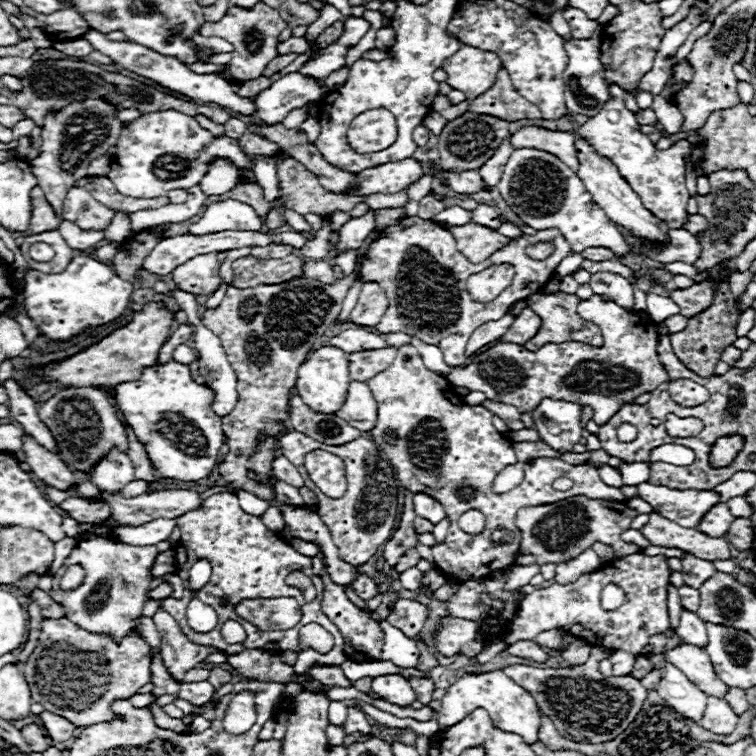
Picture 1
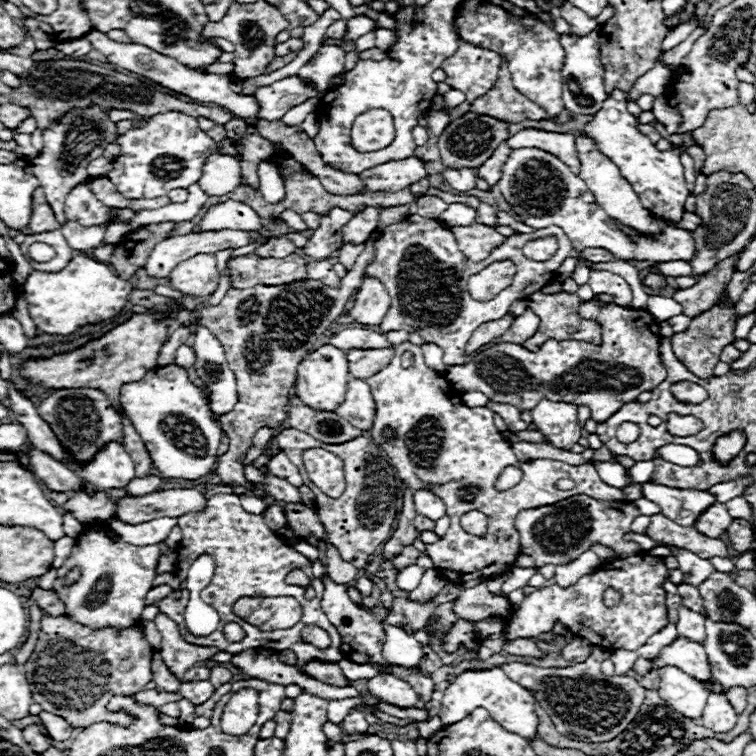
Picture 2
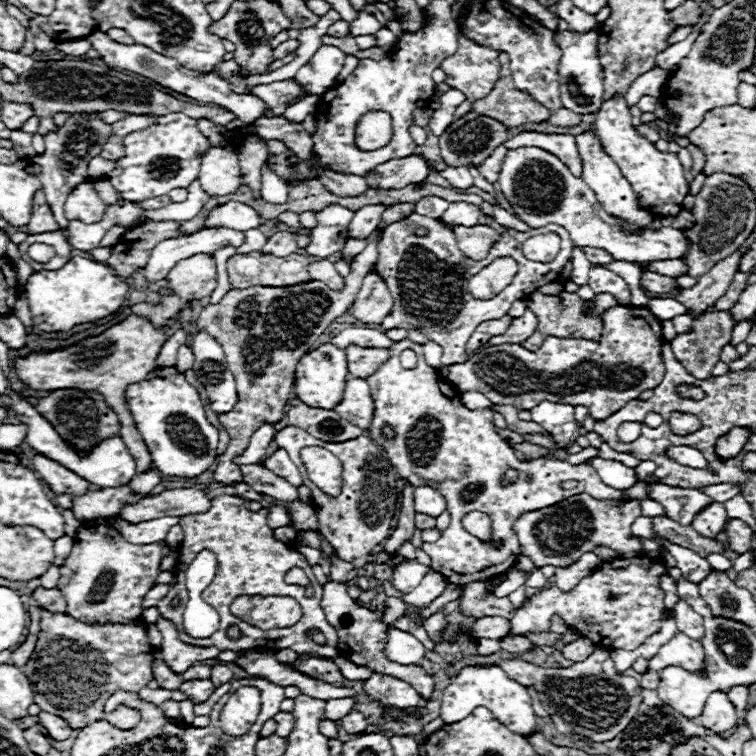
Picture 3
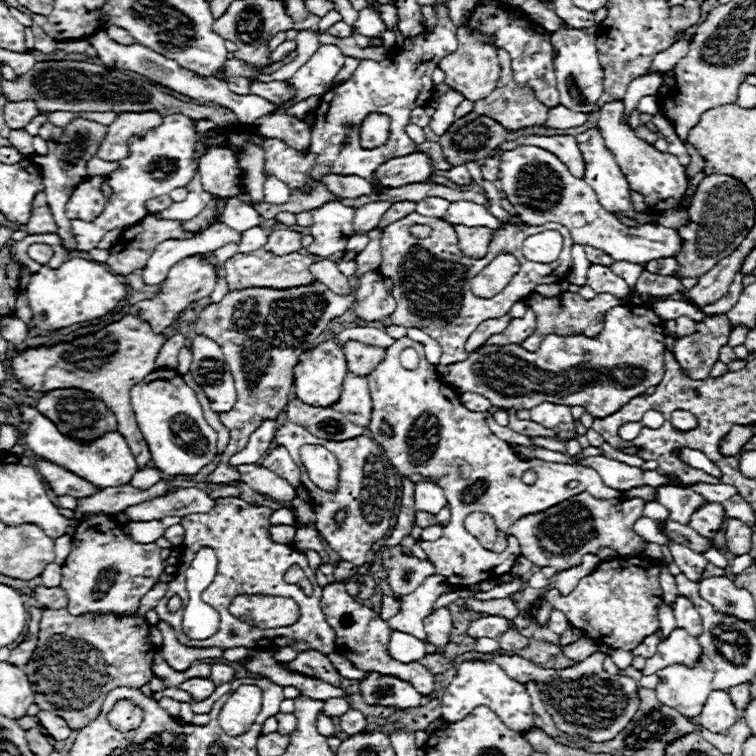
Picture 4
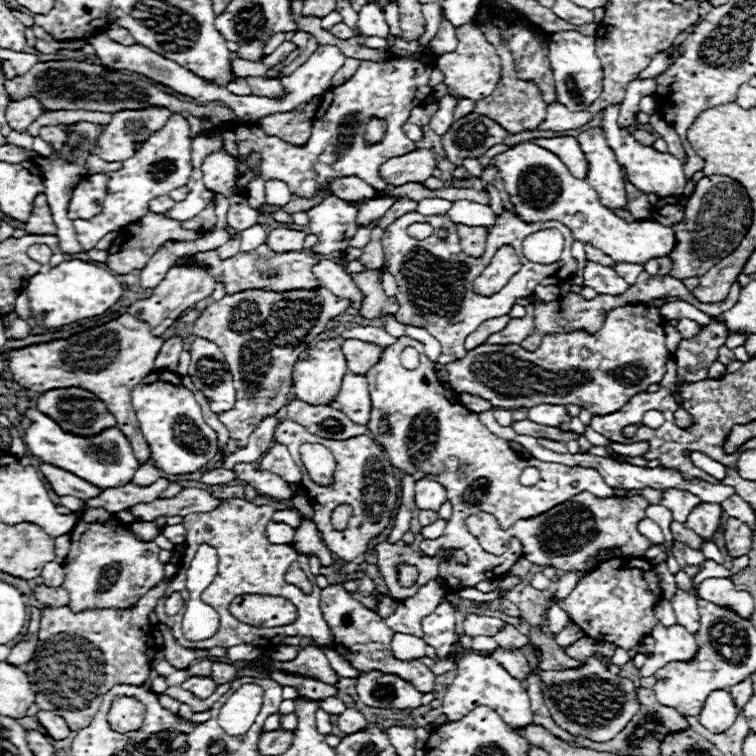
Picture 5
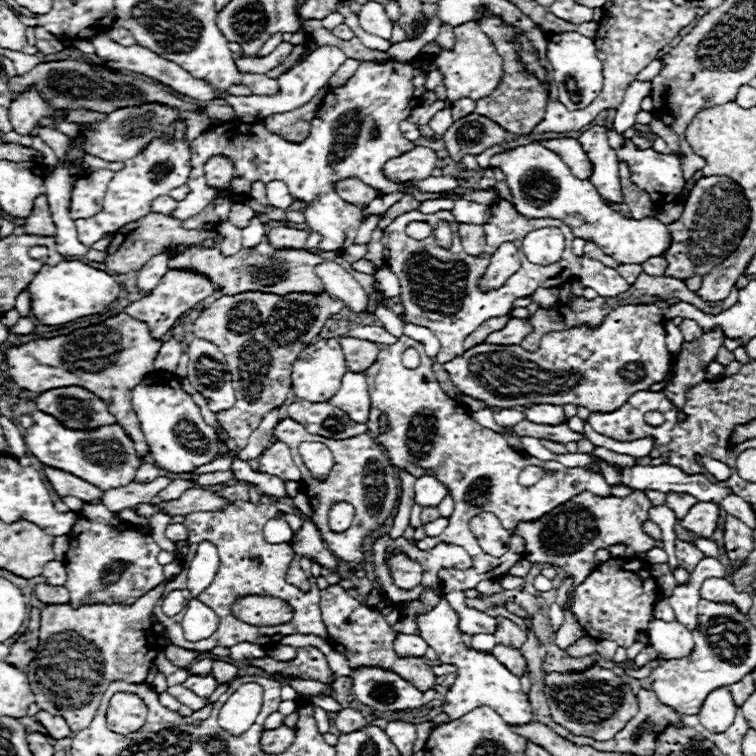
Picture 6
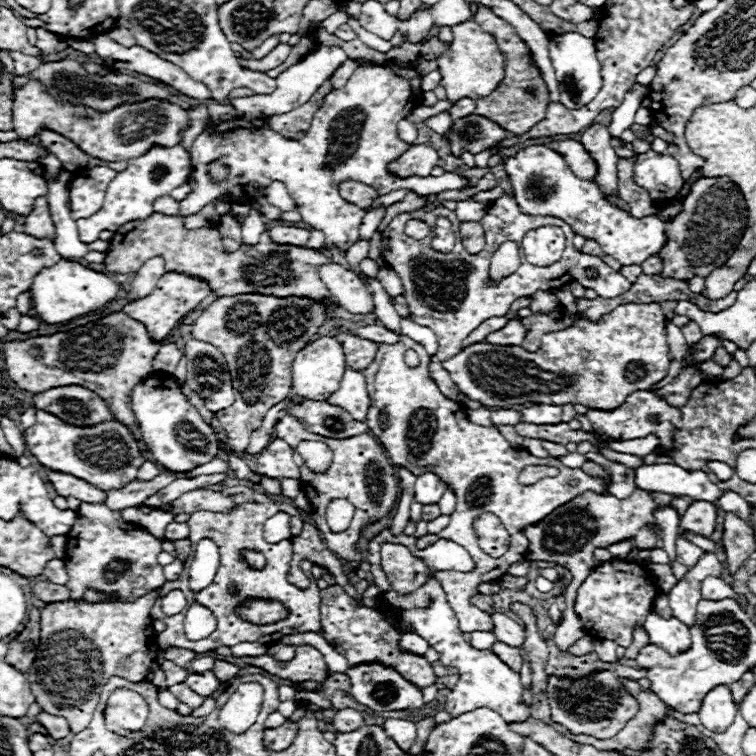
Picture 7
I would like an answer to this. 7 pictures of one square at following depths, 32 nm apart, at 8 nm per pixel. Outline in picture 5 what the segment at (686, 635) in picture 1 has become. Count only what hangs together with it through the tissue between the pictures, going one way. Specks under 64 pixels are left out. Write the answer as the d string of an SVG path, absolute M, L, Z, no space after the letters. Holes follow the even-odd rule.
M676 592L676 596L672 598L672 608L676 614L676 622L684 628L688 628L688 632L696 634L700 630L700 614L696 610L696 598L692 594L686 592Z

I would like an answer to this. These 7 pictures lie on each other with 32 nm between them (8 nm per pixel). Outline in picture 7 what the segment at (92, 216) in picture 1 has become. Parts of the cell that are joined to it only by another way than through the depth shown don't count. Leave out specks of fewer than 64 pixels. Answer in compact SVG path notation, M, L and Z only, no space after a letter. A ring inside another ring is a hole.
M92 168L82 170L70 186L70 204L72 204L72 218L88 218L102 208L104 194L112 178L116 176L110 168Z

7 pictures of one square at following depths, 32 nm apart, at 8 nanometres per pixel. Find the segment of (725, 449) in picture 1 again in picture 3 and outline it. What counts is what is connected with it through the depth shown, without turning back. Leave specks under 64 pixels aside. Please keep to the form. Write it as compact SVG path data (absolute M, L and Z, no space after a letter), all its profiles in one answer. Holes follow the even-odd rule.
M734 428L732 432L728 432L728 436L720 438L718 444L716 444L716 454L722 458L722 460L728 460L732 456L738 456L740 450L744 448L748 440L748 430L742 430L742 428Z

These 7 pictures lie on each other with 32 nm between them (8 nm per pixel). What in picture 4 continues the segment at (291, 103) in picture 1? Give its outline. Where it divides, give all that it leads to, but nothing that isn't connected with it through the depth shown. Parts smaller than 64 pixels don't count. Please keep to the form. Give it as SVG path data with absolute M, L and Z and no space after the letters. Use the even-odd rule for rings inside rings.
M254 82L254 84L250 84L250 88L252 88L252 94L256 94L256 96L264 96L266 100L272 100L272 104L276 104L276 106L282 106L286 100L290 100L292 96L294 96L294 88L290 88L286 82L268 82L268 84L264 84L264 82Z

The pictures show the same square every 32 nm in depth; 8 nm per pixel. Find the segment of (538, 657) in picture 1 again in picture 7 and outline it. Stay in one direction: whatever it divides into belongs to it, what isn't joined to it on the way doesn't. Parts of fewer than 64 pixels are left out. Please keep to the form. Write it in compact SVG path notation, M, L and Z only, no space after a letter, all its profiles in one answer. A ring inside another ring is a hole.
M494 614L492 616L494 620L494 634L496 634L496 640L504 642L504 644L512 644L512 646L522 646L524 644L524 628L514 622L512 618L504 616L504 614Z

